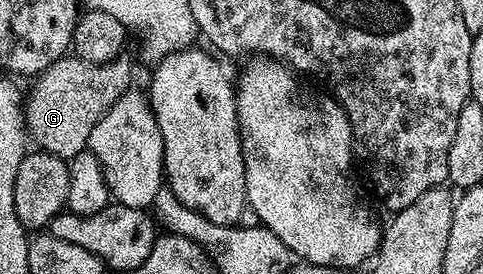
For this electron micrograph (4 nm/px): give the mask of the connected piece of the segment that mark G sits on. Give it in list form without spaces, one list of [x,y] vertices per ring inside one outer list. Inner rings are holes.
[[[76,56],[55,60],[43,73],[36,75],[33,91],[23,102],[28,137],[38,142],[46,154],[66,160],[83,152],[94,137],[103,116],[124,94],[130,93],[133,66],[122,56],[107,64],[91,64]]]

